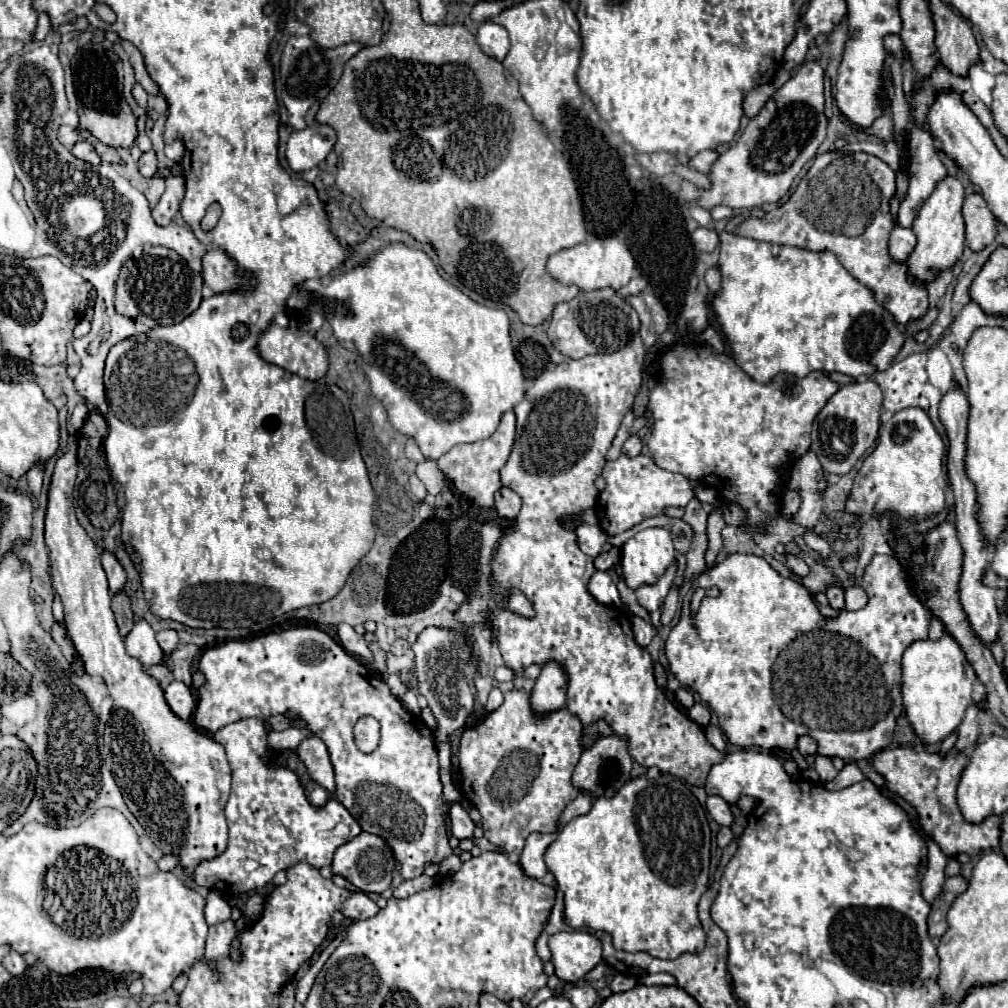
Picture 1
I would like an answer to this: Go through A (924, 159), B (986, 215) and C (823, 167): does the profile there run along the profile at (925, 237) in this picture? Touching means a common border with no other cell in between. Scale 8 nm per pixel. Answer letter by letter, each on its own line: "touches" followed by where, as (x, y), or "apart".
A: touches (925, 200)
B: touches (964, 219)
C: touches (913, 276)

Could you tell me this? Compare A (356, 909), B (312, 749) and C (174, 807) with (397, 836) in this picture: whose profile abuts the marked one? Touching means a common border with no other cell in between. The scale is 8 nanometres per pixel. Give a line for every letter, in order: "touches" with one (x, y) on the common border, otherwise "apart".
A: apart
B: touches (329, 759)
C: touches (200, 728)

